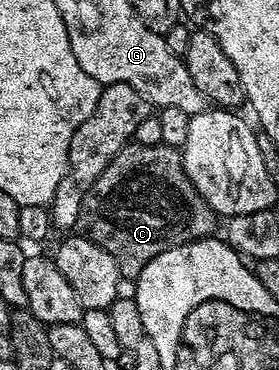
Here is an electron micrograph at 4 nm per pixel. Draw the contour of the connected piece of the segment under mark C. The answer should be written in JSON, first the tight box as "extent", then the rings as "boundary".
{"extent":[77,142,217,280],"boundary":[[[134,142],[124,146],[105,166],[101,178],[93,182],[93,186],[85,194],[85,202],[81,202],[81,214],[77,225],[78,235],[92,240],[101,250],[105,250],[117,262],[117,270],[124,280],[138,280],[141,270],[157,254],[194,240],[206,240],[215,228],[217,214],[201,198],[201,194],[193,186],[189,174],[185,174],[185,166],[180,149],[170,148],[161,143],[157,146],[141,146]]]}

